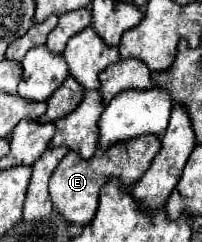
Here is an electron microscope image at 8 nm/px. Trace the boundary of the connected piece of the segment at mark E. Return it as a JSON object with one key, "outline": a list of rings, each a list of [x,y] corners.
{"outline":[[[108,148],[98,150],[90,160],[82,160],[76,152],[68,152],[50,178],[50,196],[54,206],[68,222],[82,226],[90,224],[98,208],[100,188],[112,178],[118,178],[122,188],[130,188],[148,170],[148,164],[158,154],[158,150],[160,148]]]}

